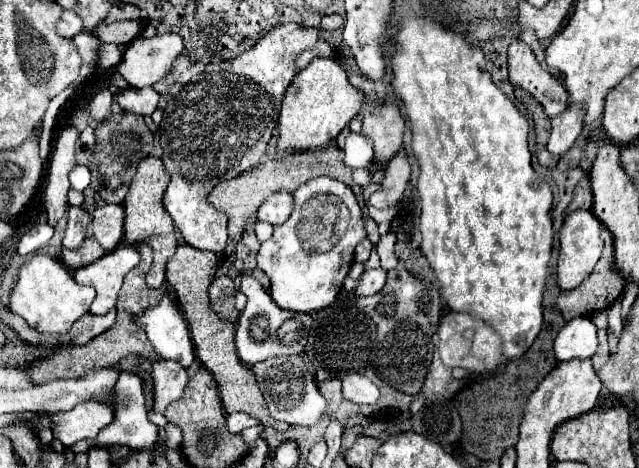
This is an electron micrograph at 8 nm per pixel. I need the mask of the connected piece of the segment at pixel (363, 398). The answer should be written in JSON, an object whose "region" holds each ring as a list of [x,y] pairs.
{"region":[[[348,373],[342,377],[342,393],[348,401],[358,405],[372,405],[378,399],[378,387],[362,373]]]}

